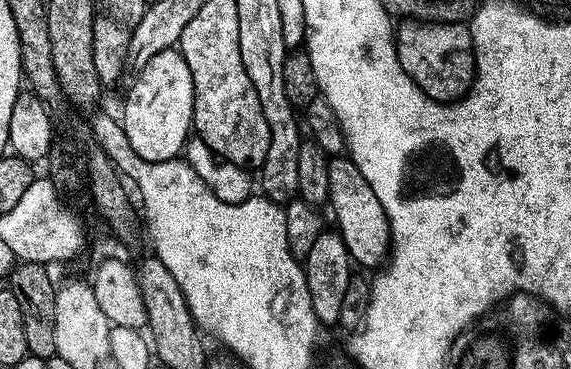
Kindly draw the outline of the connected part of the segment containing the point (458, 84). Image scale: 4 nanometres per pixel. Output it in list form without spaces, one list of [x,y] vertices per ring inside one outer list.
[[[400,23],[395,33],[395,49],[405,74],[438,104],[454,104],[471,89],[475,80],[475,47],[466,23]]]

